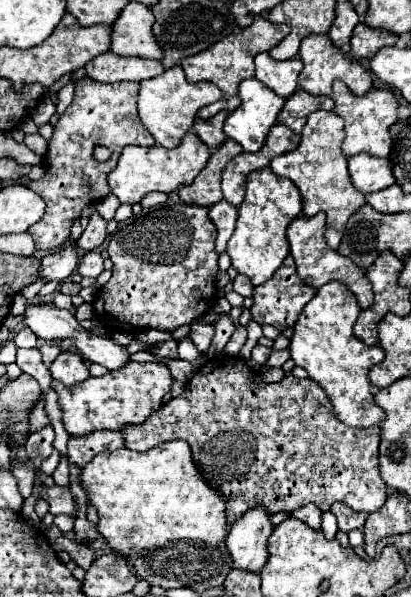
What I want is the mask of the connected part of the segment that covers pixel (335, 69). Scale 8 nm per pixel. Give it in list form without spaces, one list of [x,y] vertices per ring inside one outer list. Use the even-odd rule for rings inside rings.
[[[321,34],[321,36],[307,36],[301,40],[301,48],[299,48],[299,58],[303,62],[303,70],[297,78],[297,84],[301,90],[309,92],[309,94],[331,94],[331,84],[333,80],[341,80],[347,84],[347,88],[355,94],[355,96],[363,96],[365,92],[369,92],[373,80],[371,80],[371,74],[357,62],[353,62],[351,58],[343,56],[341,50],[337,50],[337,46],[333,46],[333,42],[329,42],[329,36],[327,34]]]

